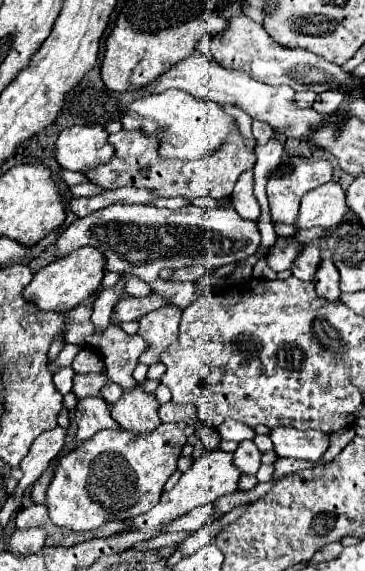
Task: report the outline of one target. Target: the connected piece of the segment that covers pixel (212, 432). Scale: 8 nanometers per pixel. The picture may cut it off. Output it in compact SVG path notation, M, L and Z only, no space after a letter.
M197 423L195 435L199 435L199 437L201 437L201 441L203 441L203 445L205 445L205 449L207 449L207 451L215 451L215 449L219 449L221 437L219 437L217 429L209 429L207 425Z

